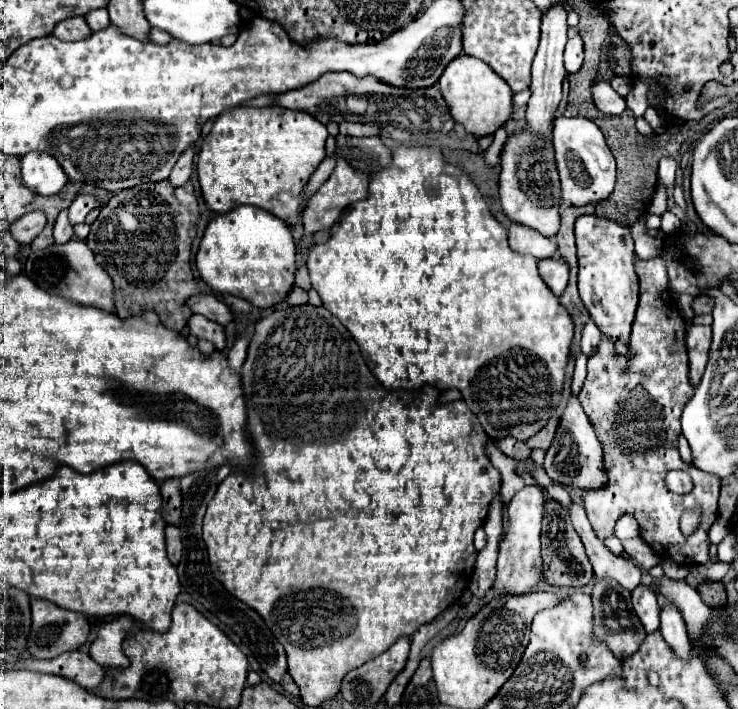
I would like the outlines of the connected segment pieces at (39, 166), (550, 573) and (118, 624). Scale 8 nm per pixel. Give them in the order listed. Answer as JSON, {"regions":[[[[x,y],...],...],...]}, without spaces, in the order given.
{"regions":[[[[29,152],[21,158],[23,184],[43,196],[57,194],[67,184],[67,174],[61,164],[47,152]]],[[[555,500],[545,502],[545,518],[541,530],[541,558],[543,558],[543,580],[557,588],[583,588],[591,582],[591,562],[587,560],[585,548],[571,528],[571,518],[567,516],[567,508]]],[[[119,616],[113,622],[103,624],[91,644],[91,658],[101,666],[128,667],[130,662],[122,651],[122,642],[133,627],[134,621],[129,616]]]]}

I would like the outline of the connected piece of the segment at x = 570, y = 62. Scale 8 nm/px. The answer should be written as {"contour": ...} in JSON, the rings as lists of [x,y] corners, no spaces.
{"contour":[[[579,34],[571,36],[565,46],[565,70],[569,74],[575,74],[583,64],[583,40]]]}

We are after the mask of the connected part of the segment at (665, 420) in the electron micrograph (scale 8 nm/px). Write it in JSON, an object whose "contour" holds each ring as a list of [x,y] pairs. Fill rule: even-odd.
{"contour":[[[655,258],[655,260],[637,260],[635,262],[635,272],[641,282],[641,298],[639,298],[639,308],[635,314],[633,322],[633,332],[631,332],[631,342],[629,348],[635,352],[633,358],[617,358],[613,352],[613,344],[609,340],[601,340],[599,350],[595,356],[589,358],[587,368],[587,380],[583,384],[583,390],[579,392],[579,402],[589,416],[589,422],[595,428],[595,434],[599,442],[603,444],[605,452],[605,464],[607,464],[607,474],[609,474],[609,484],[607,488],[599,492],[583,492],[581,500],[587,510],[587,518],[595,530],[595,534],[605,540],[607,536],[613,534],[613,526],[619,516],[623,514],[633,514],[639,522],[641,528],[641,538],[655,550],[659,558],[669,558],[677,564],[705,564],[709,560],[709,528],[717,520],[717,498],[719,498],[719,488],[721,488],[721,478],[715,474],[699,472],[695,466],[689,466],[681,460],[679,450],[677,450],[677,436],[681,434],[681,412],[687,404],[687,400],[693,396],[693,386],[689,382],[689,362],[687,362],[687,348],[685,348],[685,328],[681,322],[681,314],[673,310],[673,300],[667,290],[667,266],[665,258]],[[669,470],[685,470],[693,478],[693,492],[679,496],[671,492],[665,484],[665,474]],[[701,506],[703,508],[703,522],[699,530],[685,538],[679,530],[679,518],[683,510],[693,510]]]}

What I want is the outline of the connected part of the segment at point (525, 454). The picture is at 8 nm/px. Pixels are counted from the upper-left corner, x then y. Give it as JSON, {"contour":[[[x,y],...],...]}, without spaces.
{"contour":[[[513,436],[501,438],[501,440],[497,442],[497,448],[499,448],[505,456],[509,456],[509,458],[513,458],[513,460],[521,460],[521,462],[529,460],[529,454],[531,454],[531,448],[529,448],[525,442],[515,440]]]}

